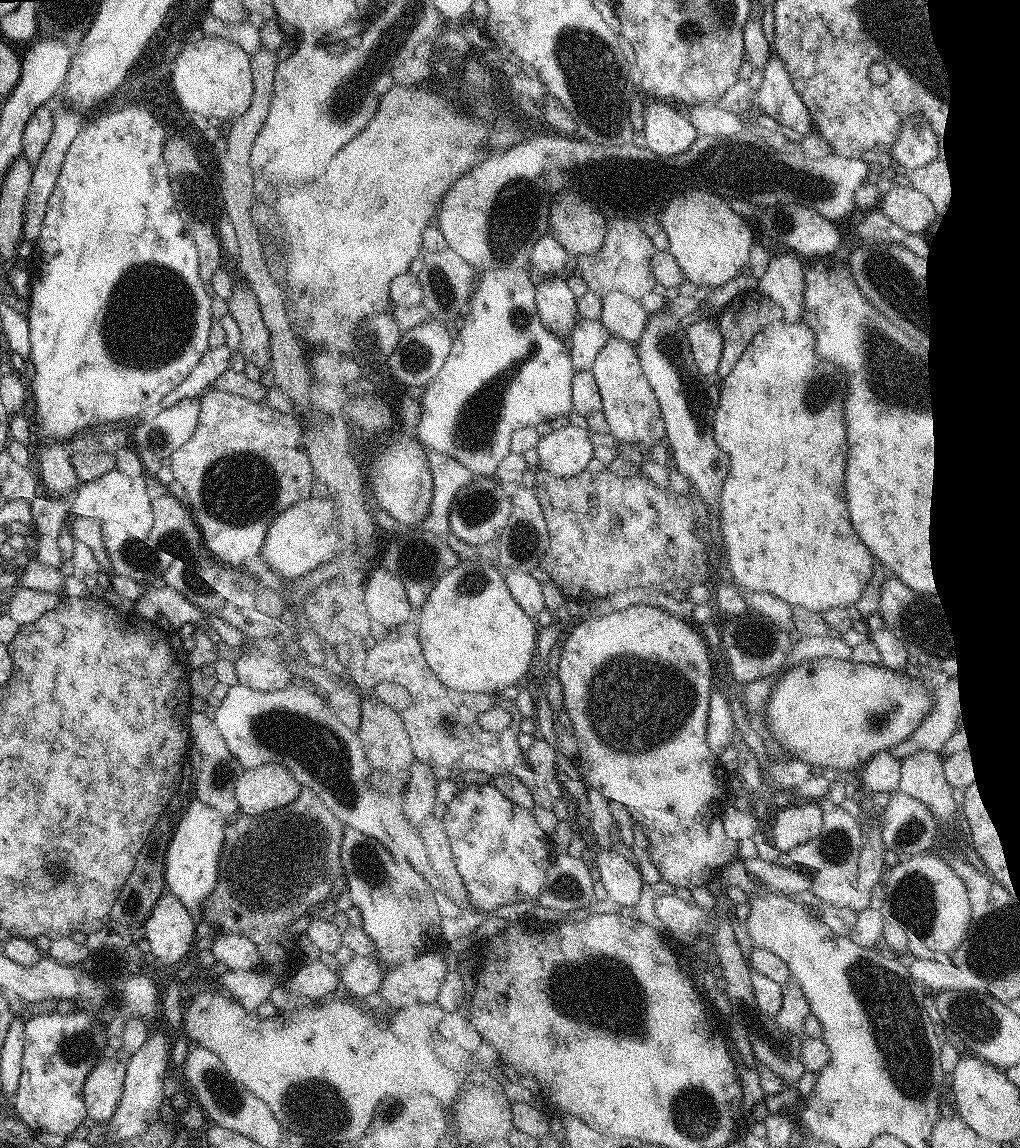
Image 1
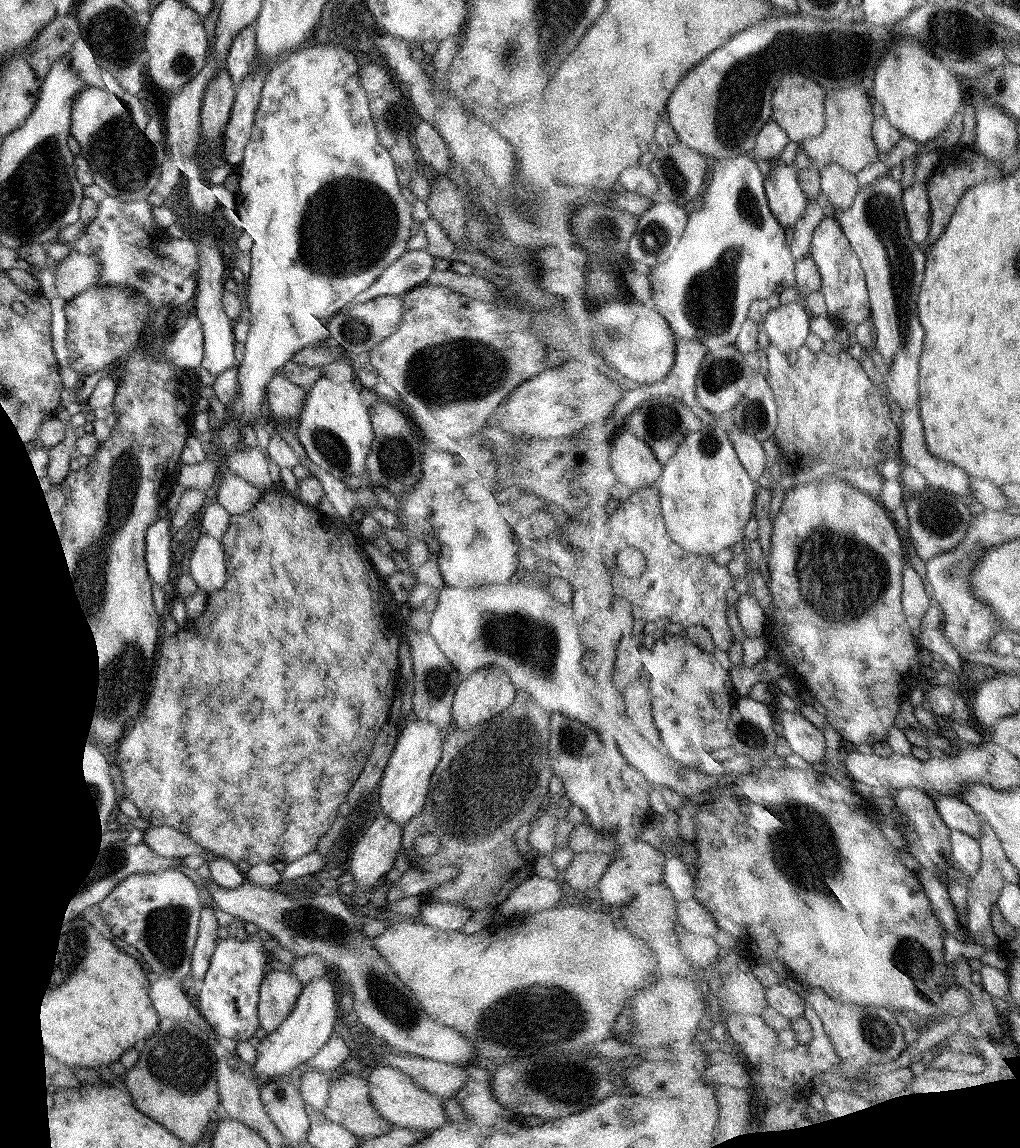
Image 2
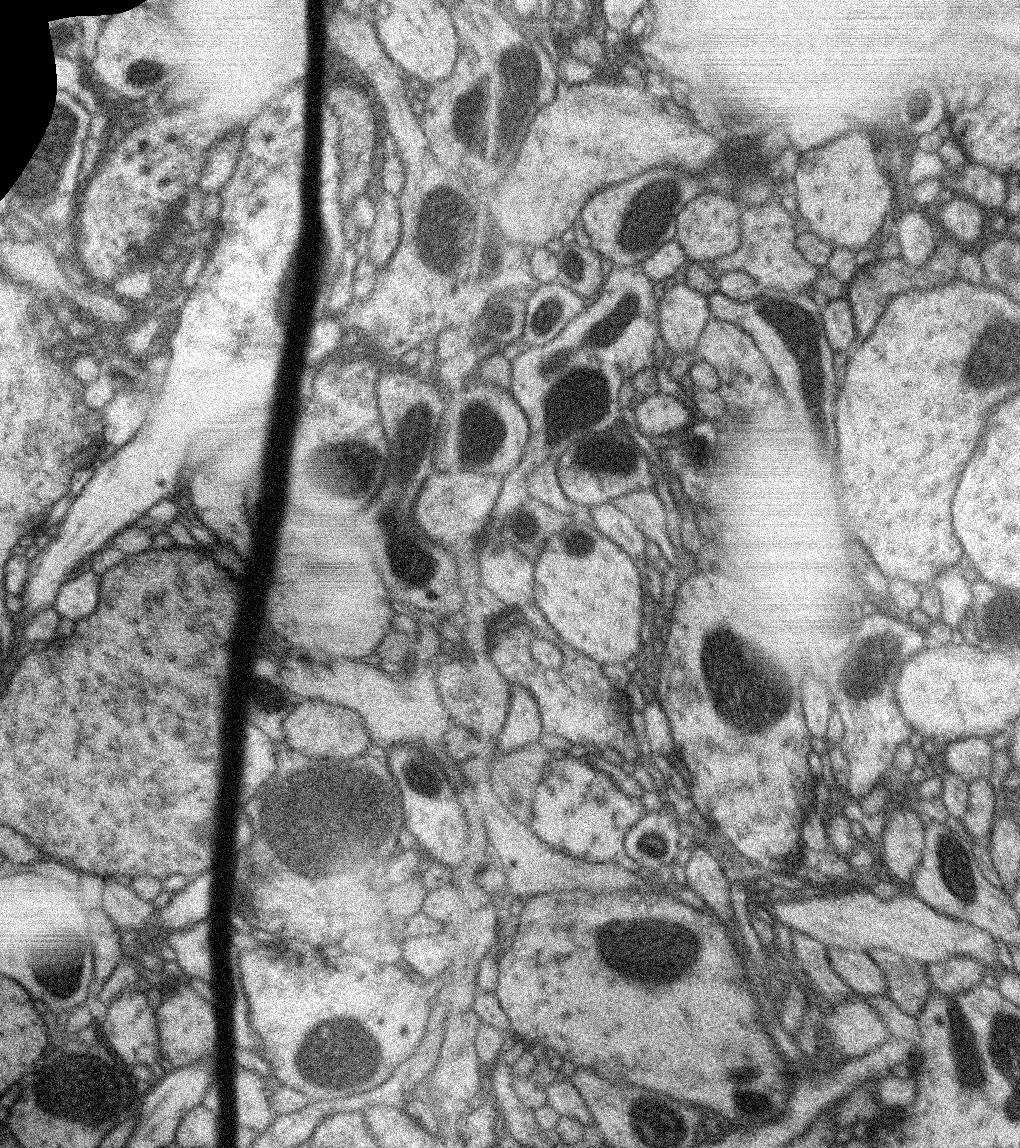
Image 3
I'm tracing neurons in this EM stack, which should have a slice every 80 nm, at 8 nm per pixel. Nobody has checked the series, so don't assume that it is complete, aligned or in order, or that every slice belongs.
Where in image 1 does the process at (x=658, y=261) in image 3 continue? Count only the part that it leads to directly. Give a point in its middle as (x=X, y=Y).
(x=550, y=258)

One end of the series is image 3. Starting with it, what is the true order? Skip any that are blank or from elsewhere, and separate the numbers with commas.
3, 2, 1

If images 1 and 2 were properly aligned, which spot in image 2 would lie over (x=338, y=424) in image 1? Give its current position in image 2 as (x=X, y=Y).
(x=576, y=306)

